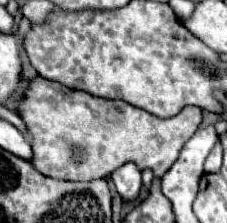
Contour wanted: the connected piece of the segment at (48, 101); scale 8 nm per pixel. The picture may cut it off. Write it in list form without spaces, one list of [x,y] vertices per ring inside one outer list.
[[[44,77],[32,79],[16,111],[32,137],[34,155],[30,163],[34,169],[46,177],[68,181],[102,179],[126,163],[138,165],[140,171],[150,169],[160,179],[202,123],[202,109],[198,107],[188,107],[172,119],[160,119],[126,101],[92,97],[90,93],[68,89]]]

